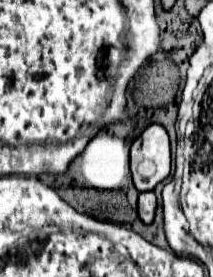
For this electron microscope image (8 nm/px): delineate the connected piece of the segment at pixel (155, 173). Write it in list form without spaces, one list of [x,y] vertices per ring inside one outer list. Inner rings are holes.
[[[149,124],[131,144],[131,174],[139,192],[153,190],[169,176],[169,136],[161,124]]]

